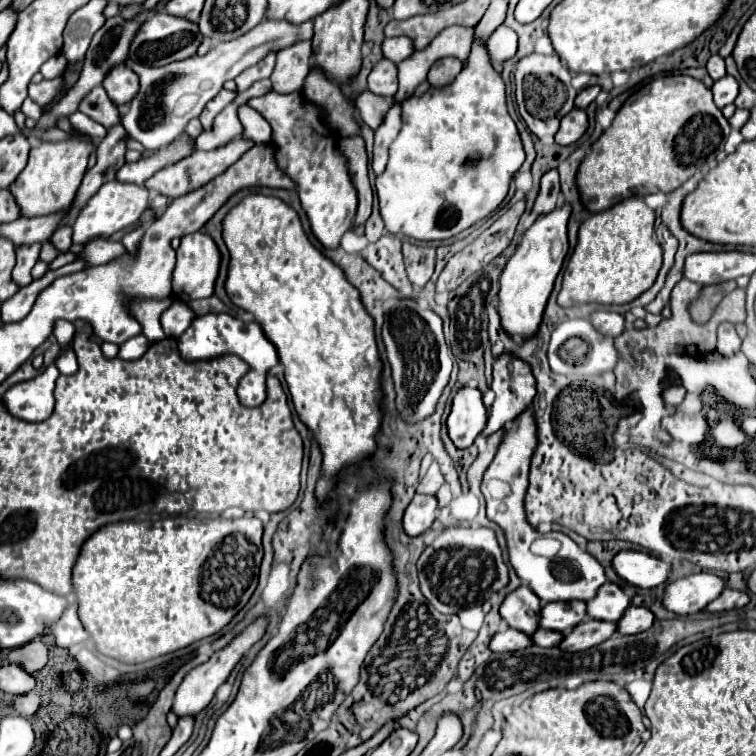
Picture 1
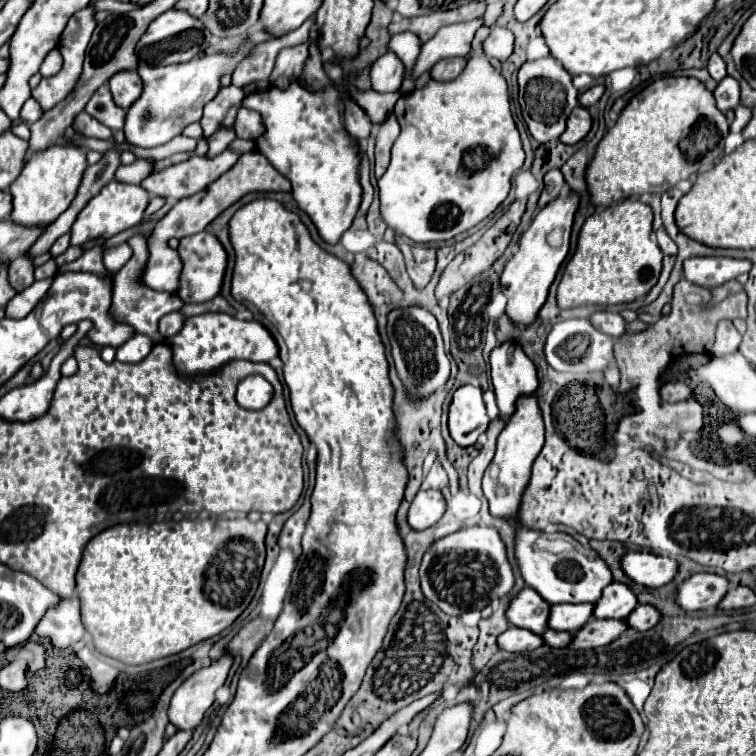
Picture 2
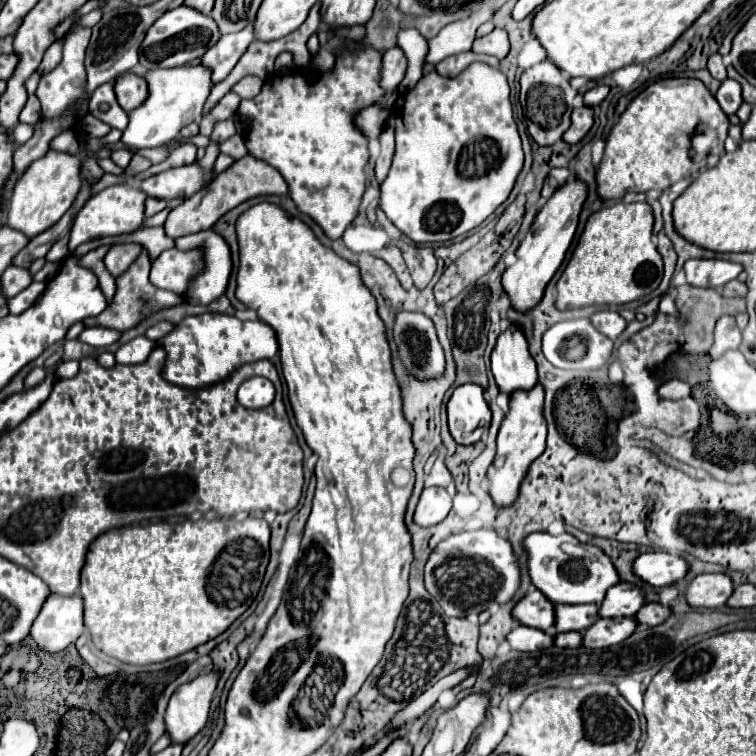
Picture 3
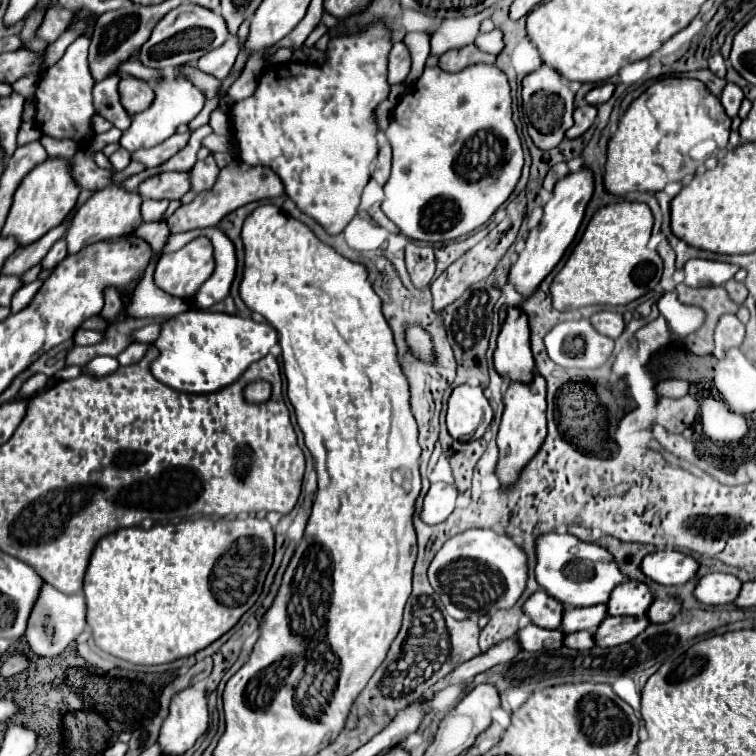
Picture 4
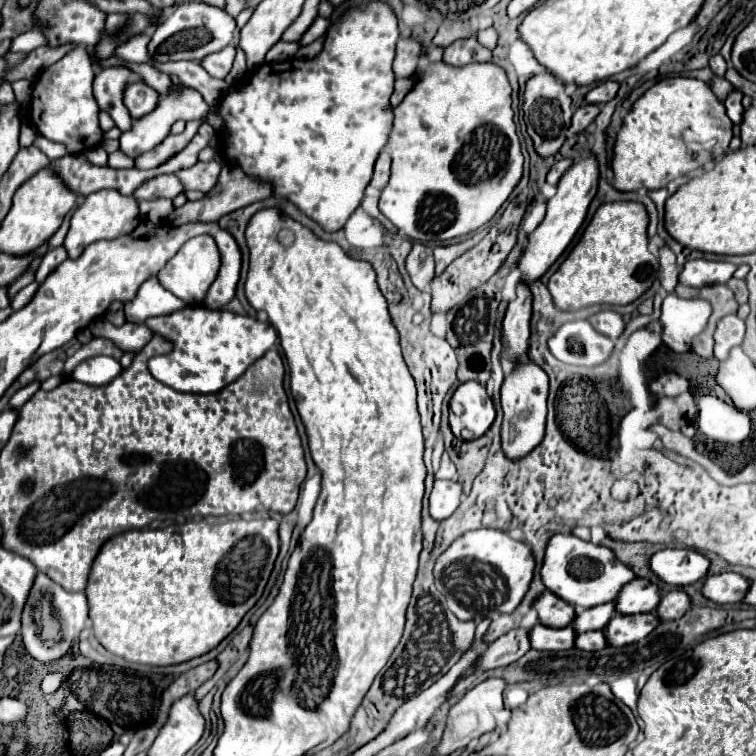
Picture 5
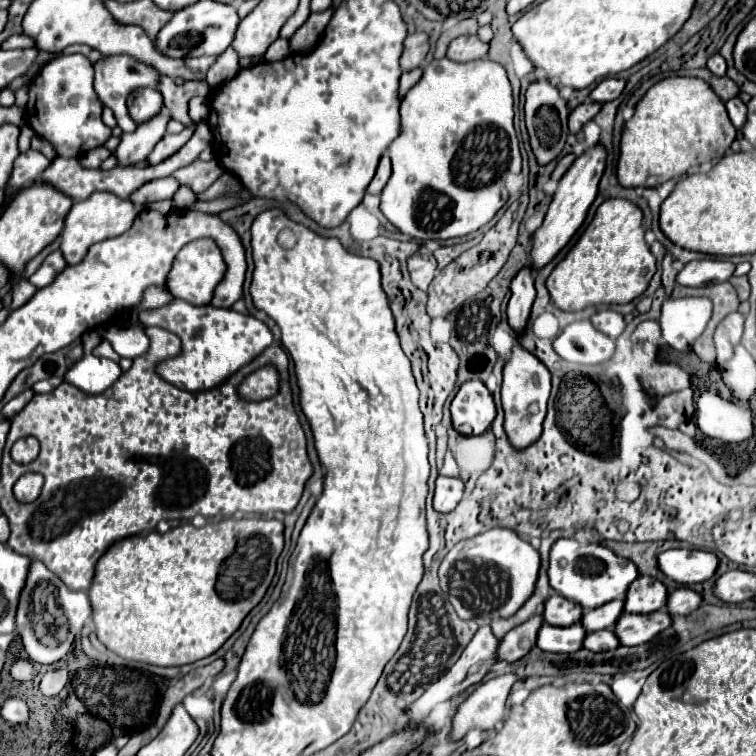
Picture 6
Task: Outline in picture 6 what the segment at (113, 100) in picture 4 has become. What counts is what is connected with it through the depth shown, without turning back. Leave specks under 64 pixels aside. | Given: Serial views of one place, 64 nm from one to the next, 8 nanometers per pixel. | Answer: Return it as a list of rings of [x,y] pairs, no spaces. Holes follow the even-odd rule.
[[[128,54],[104,56],[102,60],[98,60],[94,64],[94,72],[96,72],[94,88],[96,88],[96,94],[102,100],[102,104],[114,110],[114,116],[116,116],[118,126],[122,128],[122,132],[134,132],[138,126],[136,126],[136,122],[129,115],[126,105],[128,96],[134,90],[138,90],[138,88],[156,88],[158,82],[160,82],[160,78],[162,78],[162,74],[154,66],[150,66],[146,62],[140,62],[140,60],[136,60],[136,58],[128,56]]]

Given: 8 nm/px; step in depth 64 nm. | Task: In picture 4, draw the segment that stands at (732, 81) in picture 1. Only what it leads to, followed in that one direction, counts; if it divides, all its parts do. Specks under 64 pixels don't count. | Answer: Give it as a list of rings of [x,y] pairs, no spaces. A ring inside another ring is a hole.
[[[728,84],[724,88],[722,96],[720,96],[720,102],[722,102],[722,106],[724,106],[724,110],[726,110],[726,114],[730,118],[736,118],[738,116],[738,110],[740,110],[742,100],[744,100],[744,94],[742,94],[742,90],[736,84]]]

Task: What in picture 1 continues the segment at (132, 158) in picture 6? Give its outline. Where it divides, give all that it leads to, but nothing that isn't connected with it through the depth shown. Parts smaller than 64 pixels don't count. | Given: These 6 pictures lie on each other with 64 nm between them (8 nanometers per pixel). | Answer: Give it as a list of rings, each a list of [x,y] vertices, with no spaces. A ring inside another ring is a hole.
[[[262,20],[248,34],[214,46],[206,56],[192,56],[160,68],[134,64],[132,68],[140,76],[140,92],[130,102],[128,112],[122,116],[122,126],[126,128],[128,136],[140,142],[144,148],[164,148],[184,132],[190,120],[200,118],[206,102],[222,90],[226,80],[234,80],[242,70],[260,62],[270,50],[282,50],[300,40],[312,40],[312,20],[300,26]]]

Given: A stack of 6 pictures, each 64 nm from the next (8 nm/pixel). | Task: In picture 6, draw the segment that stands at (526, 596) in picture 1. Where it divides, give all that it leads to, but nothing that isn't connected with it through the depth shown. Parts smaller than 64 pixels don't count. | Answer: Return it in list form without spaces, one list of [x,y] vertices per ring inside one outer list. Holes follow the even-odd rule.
[[[552,594],[552,598],[548,598],[548,604],[544,604],[544,622],[552,626],[572,626],[580,620],[582,608],[560,594]]]

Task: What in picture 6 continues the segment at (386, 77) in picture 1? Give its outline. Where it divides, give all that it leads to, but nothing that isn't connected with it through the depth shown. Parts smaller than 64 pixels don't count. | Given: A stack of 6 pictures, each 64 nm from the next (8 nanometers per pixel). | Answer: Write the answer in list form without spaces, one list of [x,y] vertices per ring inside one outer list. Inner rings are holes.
[[[422,32],[410,34],[406,38],[406,42],[404,42],[404,54],[402,54],[402,60],[400,60],[404,70],[412,70],[412,68],[420,66],[420,62],[424,62],[424,58],[426,58],[428,50],[430,50],[430,44],[428,44],[428,36],[426,34],[422,34]]]

